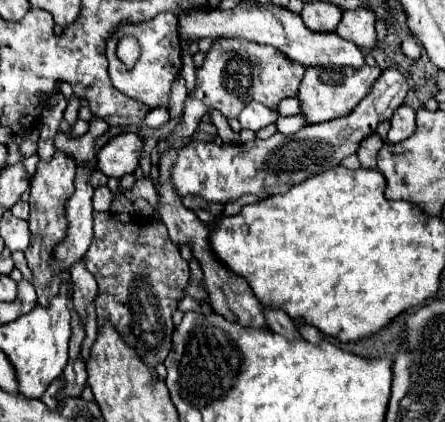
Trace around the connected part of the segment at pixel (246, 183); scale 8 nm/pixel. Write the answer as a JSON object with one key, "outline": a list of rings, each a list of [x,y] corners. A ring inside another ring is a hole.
{"outline":[[[386,68],[378,80],[374,82],[372,90],[362,98],[362,102],[350,112],[348,116],[334,118],[322,124],[304,126],[292,136],[274,134],[268,140],[252,140],[248,144],[212,144],[212,142],[198,142],[192,140],[186,144],[176,160],[172,170],[172,180],[178,194],[200,194],[206,202],[234,202],[242,194],[258,194],[258,196],[272,196],[276,192],[288,192],[294,184],[308,180],[310,176],[322,174],[340,164],[342,158],[356,154],[358,144],[370,136],[378,128],[380,122],[390,120],[394,110],[402,104],[404,96],[408,94],[408,82],[404,74],[396,68]],[[380,100],[388,102],[384,112],[376,112],[374,102]]]}

